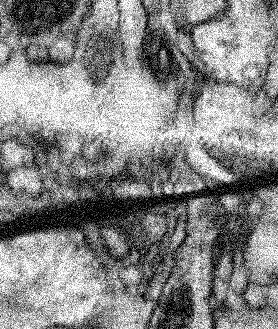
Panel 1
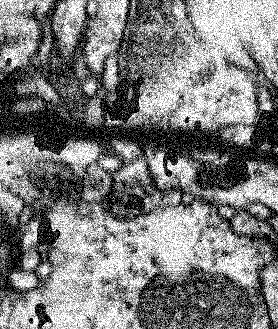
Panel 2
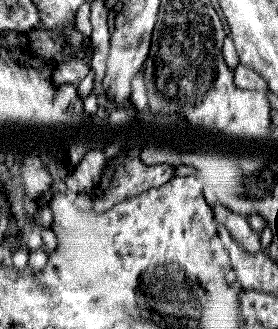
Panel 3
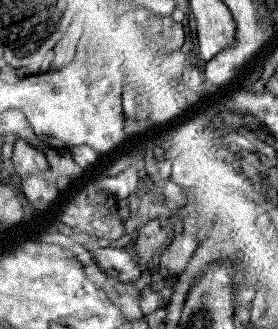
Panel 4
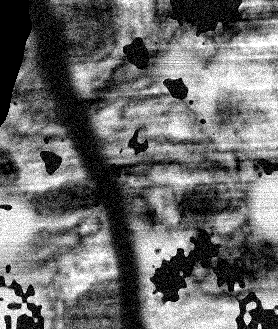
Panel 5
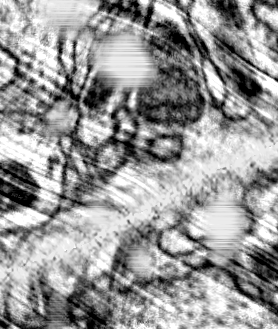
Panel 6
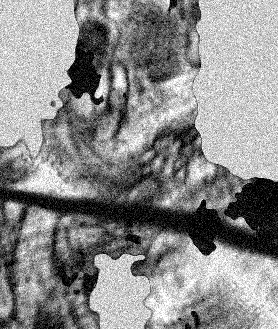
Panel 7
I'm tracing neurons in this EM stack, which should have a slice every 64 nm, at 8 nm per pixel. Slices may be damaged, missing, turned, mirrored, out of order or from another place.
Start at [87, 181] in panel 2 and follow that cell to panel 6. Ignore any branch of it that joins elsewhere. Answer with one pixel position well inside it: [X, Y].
[103, 262]

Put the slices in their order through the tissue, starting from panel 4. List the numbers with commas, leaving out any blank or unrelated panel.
4, 1, 7, 6, 3, 5, 2

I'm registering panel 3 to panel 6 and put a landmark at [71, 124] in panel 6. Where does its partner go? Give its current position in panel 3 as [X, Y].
[94, 82]

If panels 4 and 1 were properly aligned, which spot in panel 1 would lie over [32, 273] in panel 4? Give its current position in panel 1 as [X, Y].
[24, 279]

